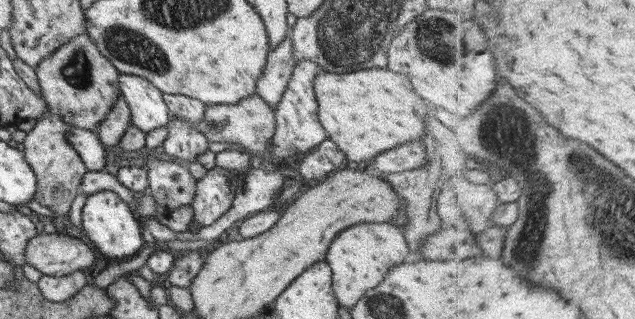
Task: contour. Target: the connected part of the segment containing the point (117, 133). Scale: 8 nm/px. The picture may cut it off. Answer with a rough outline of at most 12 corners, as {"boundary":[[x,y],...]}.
{"boundary":[[119,95],[93,131],[101,145],[117,145],[130,125],[129,107]]}

